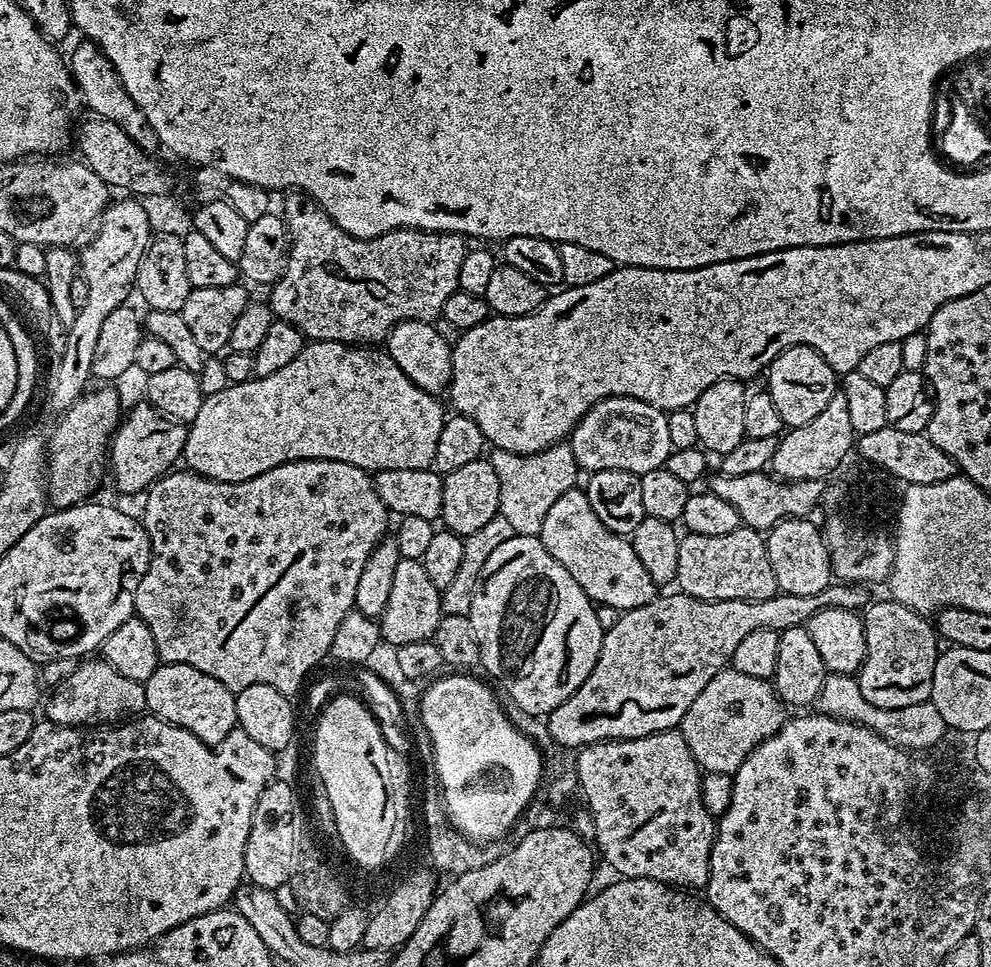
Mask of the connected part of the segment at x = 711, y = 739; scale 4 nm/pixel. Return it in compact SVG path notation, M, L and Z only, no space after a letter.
M725 666L710 678L710 682L706 682L678 728L684 733L696 763L704 772L735 774L745 758L784 725L784 711L785 705L769 681Z

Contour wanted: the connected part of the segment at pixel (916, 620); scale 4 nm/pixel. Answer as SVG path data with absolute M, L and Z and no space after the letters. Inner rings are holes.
M885 598L863 609L866 654L858 673L866 702L879 708L901 708L931 701L934 666L938 655L938 633L923 615L911 612L898 601Z

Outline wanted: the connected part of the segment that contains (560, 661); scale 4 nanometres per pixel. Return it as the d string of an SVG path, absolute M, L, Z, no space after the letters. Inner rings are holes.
M514 534L490 554L467 616L478 638L482 668L504 687L511 703L539 717L553 712L574 694L574 690L578 690L578 686L582 686L582 682L586 682L600 657L606 631L598 626L596 604L584 593L582 586L570 578L566 566L542 546L539 536Z

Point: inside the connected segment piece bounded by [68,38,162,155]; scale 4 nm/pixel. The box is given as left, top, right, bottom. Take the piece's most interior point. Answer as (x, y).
(97, 83)

